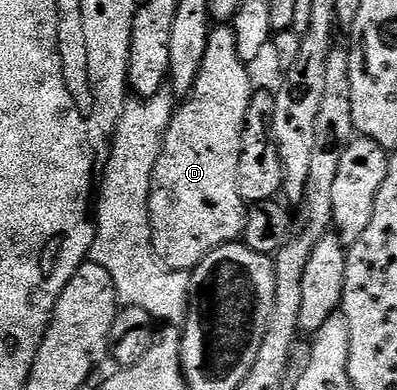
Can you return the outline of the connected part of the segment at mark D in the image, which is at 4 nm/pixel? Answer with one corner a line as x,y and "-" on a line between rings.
211,27
208,50
204,54
204,62
200,62
196,86
192,86
190,95
175,107
150,187
152,246
158,259
171,272
189,273
204,257
212,254
212,250
235,243
246,229
248,205
240,194
238,167
242,131
246,125
250,100
256,91
255,85
250,85
250,71
240,54
236,54
236,34
233,27

